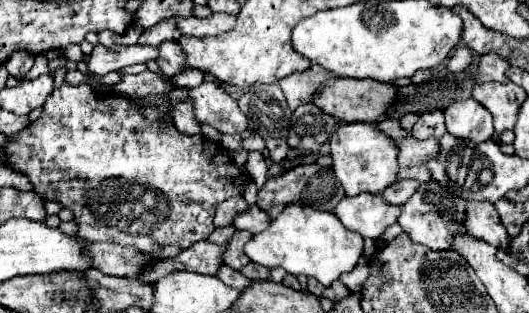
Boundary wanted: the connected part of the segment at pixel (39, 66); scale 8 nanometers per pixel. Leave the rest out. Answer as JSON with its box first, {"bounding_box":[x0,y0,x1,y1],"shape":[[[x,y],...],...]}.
{"bounding_box":[26,55,54,80],"shape":[[[44,55],[35,57],[35,62],[31,70],[27,73],[26,78],[29,80],[35,79],[41,74],[51,74],[54,72],[48,68],[48,59]]]}

